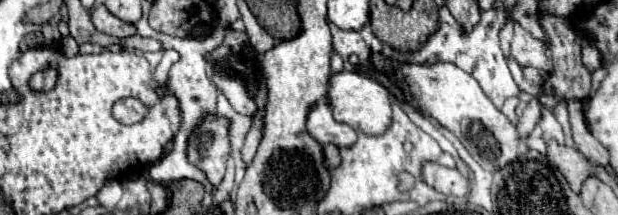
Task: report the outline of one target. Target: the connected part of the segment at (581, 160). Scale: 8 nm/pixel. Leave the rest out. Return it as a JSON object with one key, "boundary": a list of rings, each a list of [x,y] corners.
{"boundary":[[[555,141],[547,145],[547,159],[565,175],[567,183],[575,193],[581,191],[581,183],[593,175],[589,169],[589,161],[571,147],[561,147]]]}

